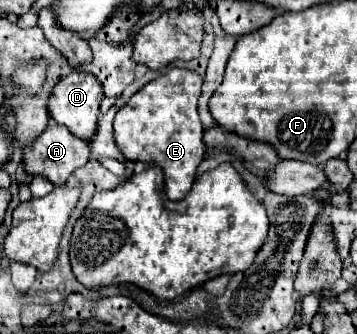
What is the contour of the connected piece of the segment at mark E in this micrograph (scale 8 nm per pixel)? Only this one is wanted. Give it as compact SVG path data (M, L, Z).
M172 68L168 74L148 82L138 90L126 106L116 112L114 138L118 148L128 160L154 162L164 170L166 196L170 200L182 200L192 182L198 164L204 156L202 122L198 118L198 96L202 88L202 76L194 70Z

